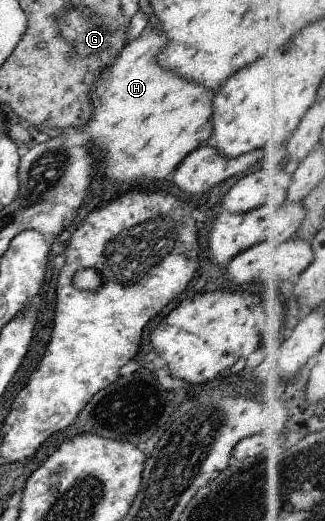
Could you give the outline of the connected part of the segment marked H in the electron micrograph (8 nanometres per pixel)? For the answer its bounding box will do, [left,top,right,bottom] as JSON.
[80,26,215,190]

